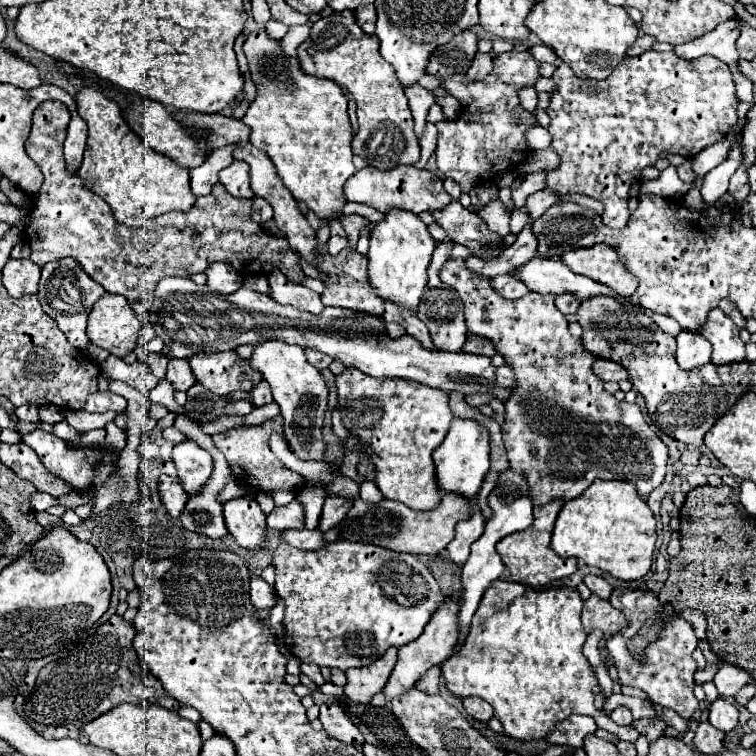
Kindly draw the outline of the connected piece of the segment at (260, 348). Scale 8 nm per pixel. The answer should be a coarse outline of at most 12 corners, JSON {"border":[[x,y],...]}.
{"border":[[260,342],[288,448],[324,462],[328,388],[304,348]]}

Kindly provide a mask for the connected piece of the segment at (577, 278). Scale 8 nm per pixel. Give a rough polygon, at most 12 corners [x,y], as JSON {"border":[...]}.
{"border":[[534,256],[514,276],[538,294],[606,294],[562,260]]}

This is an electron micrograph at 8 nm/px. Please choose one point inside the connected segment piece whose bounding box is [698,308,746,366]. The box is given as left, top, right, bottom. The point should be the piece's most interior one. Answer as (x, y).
(719, 330)

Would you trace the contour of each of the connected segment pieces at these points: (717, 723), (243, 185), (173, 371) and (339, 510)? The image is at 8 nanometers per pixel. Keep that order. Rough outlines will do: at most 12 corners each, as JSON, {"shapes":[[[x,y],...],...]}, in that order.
{"shapes":[[[724,698],[710,706],[710,724],[730,732],[738,724],[738,710]],[[234,160],[220,182],[234,198],[254,198],[246,162]],[[186,360],[168,362],[166,380],[176,390],[190,390],[196,382]],[[328,496],[318,528],[334,528],[354,502],[344,496]]]}

